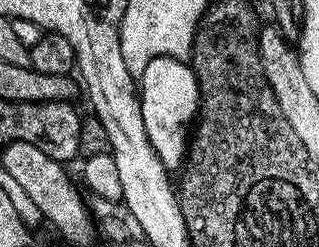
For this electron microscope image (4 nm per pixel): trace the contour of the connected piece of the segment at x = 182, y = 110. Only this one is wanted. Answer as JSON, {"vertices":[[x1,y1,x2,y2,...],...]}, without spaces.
{"vertices":[[166,55,155,57,155,61,147,61,147,69,143,69,143,73,139,76,139,94,143,109,143,125,141,127,147,129,147,137,155,149,159,161,163,161,166,171,176,172,184,164,191,138,191,128,198,118,201,106,201,90,192,66,186,60]]}

